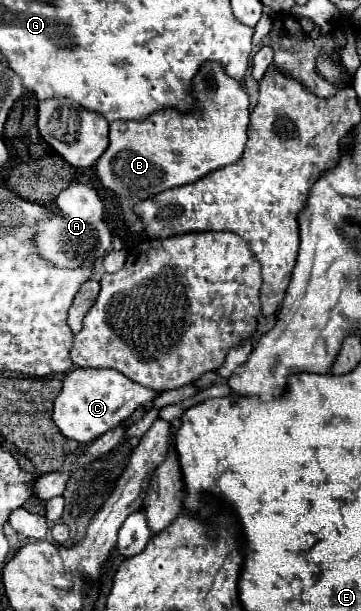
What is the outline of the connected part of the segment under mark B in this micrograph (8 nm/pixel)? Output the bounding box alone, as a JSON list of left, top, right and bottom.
[96,63,250,201]

